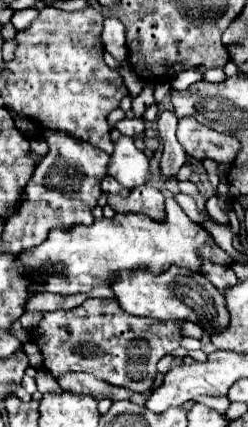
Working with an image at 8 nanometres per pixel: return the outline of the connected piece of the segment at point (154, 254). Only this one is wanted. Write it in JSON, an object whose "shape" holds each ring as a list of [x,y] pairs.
{"shape":[[[168,197],[164,221],[152,221],[138,213],[116,213],[112,219],[96,219],[92,225],[54,227],[48,239],[18,255],[20,265],[30,277],[30,293],[88,293],[92,287],[108,285],[112,275],[120,269],[150,269],[164,271],[172,263],[190,271],[200,271],[198,255],[218,263],[232,265],[232,257],[212,239],[212,235],[188,219],[174,197]]]}

